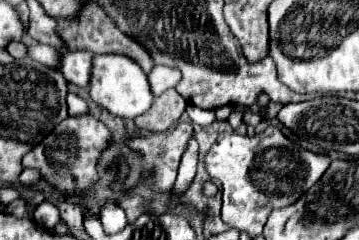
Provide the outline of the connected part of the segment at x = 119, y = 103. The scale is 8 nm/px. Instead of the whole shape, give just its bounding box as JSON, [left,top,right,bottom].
[89,54,153,120]

